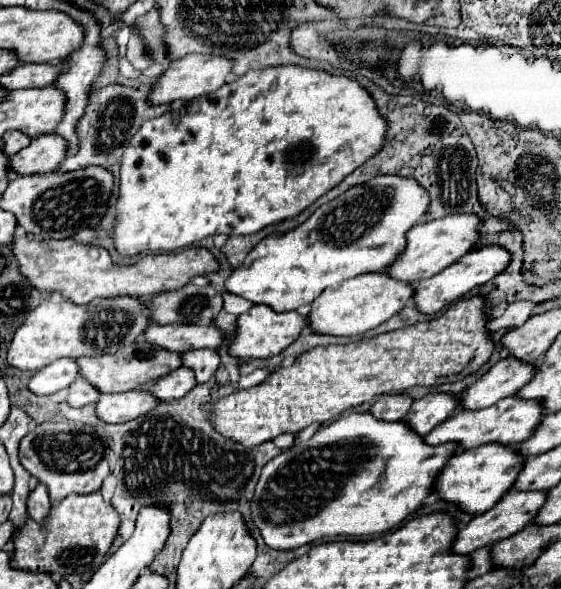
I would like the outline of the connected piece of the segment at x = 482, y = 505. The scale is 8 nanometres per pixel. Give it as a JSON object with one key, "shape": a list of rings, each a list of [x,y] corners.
{"shape":[[[485,443],[455,455],[453,461],[447,463],[447,469],[443,469],[435,485],[435,493],[445,501],[457,503],[467,513],[483,513],[491,509],[499,497],[513,489],[523,465],[525,455],[521,455],[517,449],[503,443]]]}

